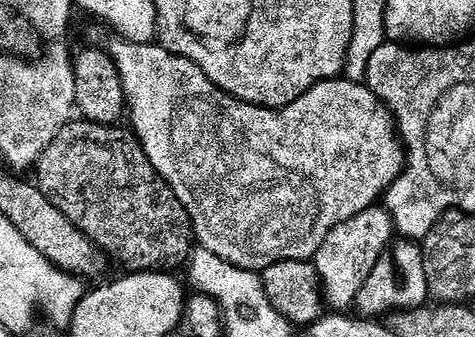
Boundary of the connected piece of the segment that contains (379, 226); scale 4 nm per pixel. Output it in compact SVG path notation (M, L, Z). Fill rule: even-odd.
M381 208L378 213L369 213L366 209L363 213L358 213L358 221L350 220L350 225L346 225L346 229L338 229L334 237L328 237L330 241L324 237L321 238L321 241L326 244L326 249L320 245L317 246L312 264L321 282L320 289L324 294L325 304L331 310L346 311L353 306L364 275L369 273L378 262L378 258L383 256L385 249L382 248L386 245L386 236L389 233L392 233L389 212Z

